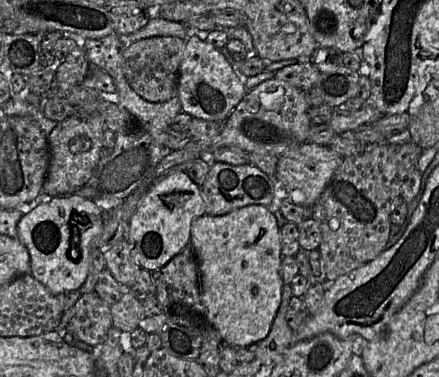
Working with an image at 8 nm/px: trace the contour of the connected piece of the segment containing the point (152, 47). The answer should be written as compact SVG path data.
M157 36L140 39L123 51L124 74L130 87L149 102L166 102L178 95L179 67L185 39Z

